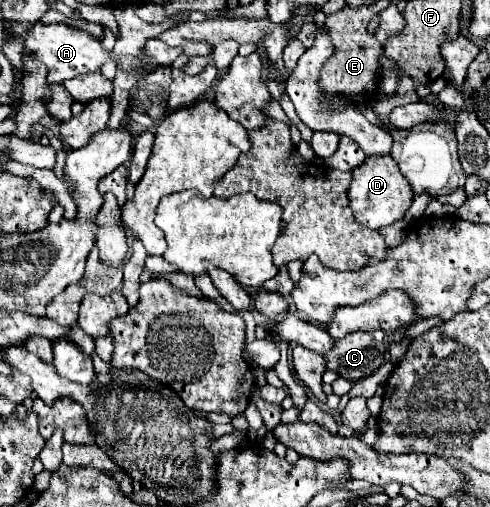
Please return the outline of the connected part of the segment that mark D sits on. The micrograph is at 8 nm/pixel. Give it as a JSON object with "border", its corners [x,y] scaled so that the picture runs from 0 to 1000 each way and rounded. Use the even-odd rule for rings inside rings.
{"border":[[[796,304],[792,308],[747,308],[747,320],[739,320],[735,327],[718,335],[718,359],[710,371],[714,410],[727,434],[759,454],[816,434],[824,418],[833,414],[833,406],[841,402],[841,391],[845,391],[841,371],[837,363],[829,363],[812,323],[804,320]]]}

